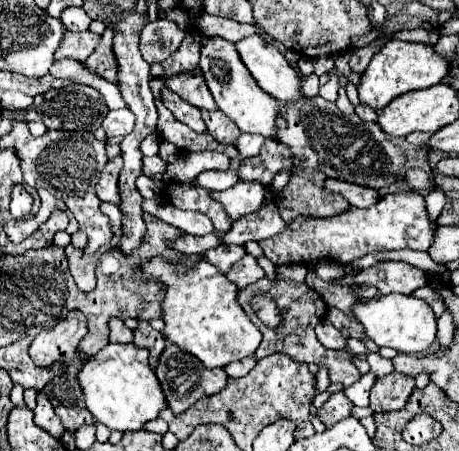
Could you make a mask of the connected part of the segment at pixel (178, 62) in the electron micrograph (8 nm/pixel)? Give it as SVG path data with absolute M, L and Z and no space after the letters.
M190 31L182 41L180 49L166 59L166 63L156 63L150 67L152 77L174 77L180 73L192 73L198 67L200 59L200 33Z

